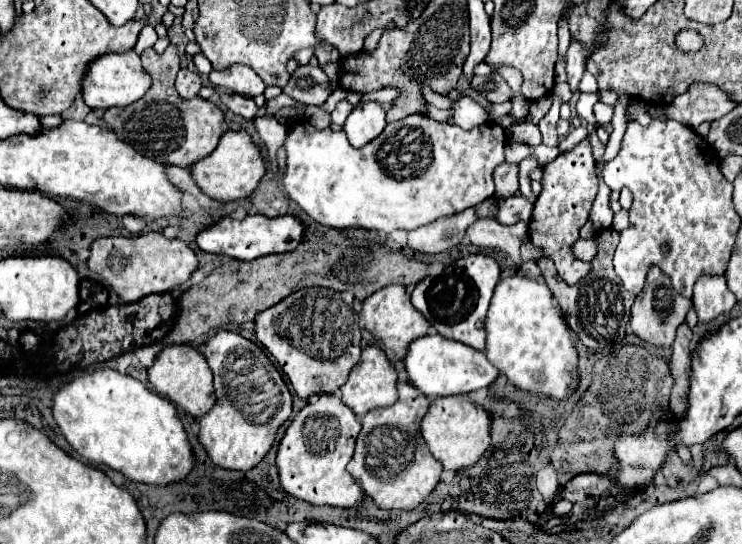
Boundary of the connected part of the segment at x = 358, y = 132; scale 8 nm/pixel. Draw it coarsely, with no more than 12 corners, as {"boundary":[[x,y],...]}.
{"boundary":[[379,103],[357,105],[345,121],[349,143],[359,149],[385,129]]}

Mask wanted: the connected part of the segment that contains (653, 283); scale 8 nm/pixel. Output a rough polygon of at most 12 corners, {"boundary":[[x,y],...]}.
{"boundary":[[657,267],[631,309],[631,331],[671,349],[691,299]]}

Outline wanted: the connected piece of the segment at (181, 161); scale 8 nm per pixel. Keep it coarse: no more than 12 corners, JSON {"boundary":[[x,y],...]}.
{"boundary":[[175,45],[141,53],[153,79],[105,125],[145,157],[189,169],[215,151],[223,111],[173,85]]}

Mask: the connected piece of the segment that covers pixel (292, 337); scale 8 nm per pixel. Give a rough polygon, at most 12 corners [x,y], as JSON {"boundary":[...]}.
{"boundary":[[301,289],[255,317],[303,399],[361,357],[353,293]]}

